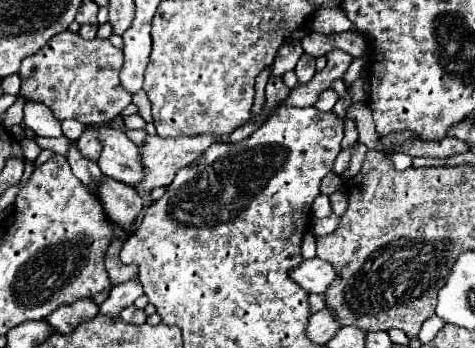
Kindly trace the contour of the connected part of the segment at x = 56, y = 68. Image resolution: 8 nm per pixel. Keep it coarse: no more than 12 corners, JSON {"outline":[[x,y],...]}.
{"outline":[[65,30],[21,62],[21,98],[57,120],[131,104],[123,52]]}

